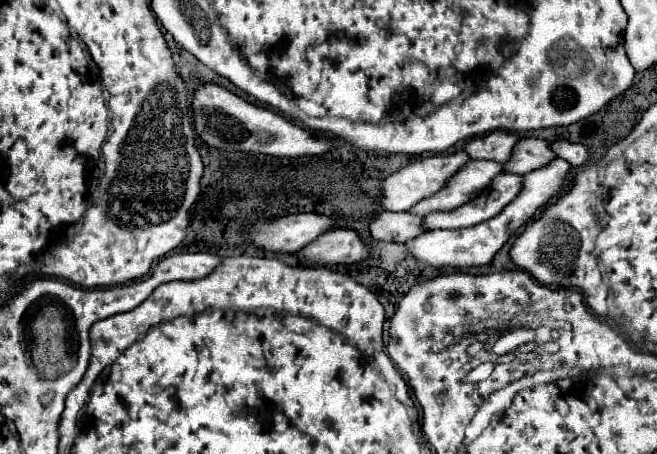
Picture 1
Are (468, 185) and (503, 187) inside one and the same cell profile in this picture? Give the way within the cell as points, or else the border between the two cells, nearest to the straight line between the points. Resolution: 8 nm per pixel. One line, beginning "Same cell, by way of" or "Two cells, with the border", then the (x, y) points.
Two cells, with the border (439, 212), (451, 212), (473, 201), (474, 197), (477, 197), (481, 192), (485, 192), (493, 180), (504, 171)

